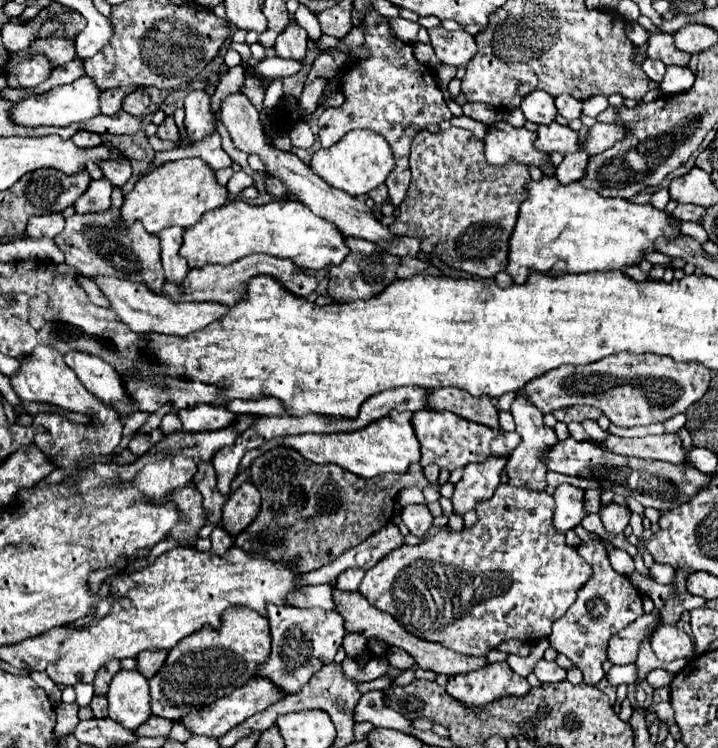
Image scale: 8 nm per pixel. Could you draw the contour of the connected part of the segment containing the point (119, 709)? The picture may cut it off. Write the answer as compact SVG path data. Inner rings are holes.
M119 670L107 694L109 718L127 730L137 730L151 716L149 682L137 670Z

